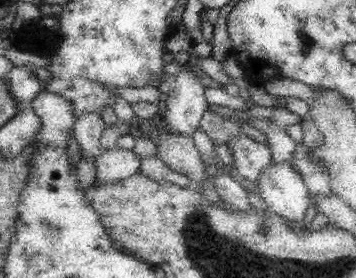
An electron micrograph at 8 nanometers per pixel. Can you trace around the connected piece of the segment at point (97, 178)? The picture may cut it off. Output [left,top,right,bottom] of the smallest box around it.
[93,149,140,188]

